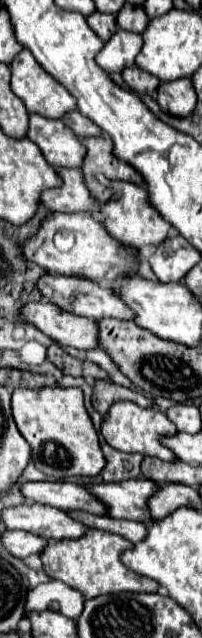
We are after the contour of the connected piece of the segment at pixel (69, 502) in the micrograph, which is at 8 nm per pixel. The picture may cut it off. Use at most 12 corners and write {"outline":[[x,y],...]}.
{"outline":[[28,481],[26,501],[62,511],[104,515],[104,507],[82,485]]}

